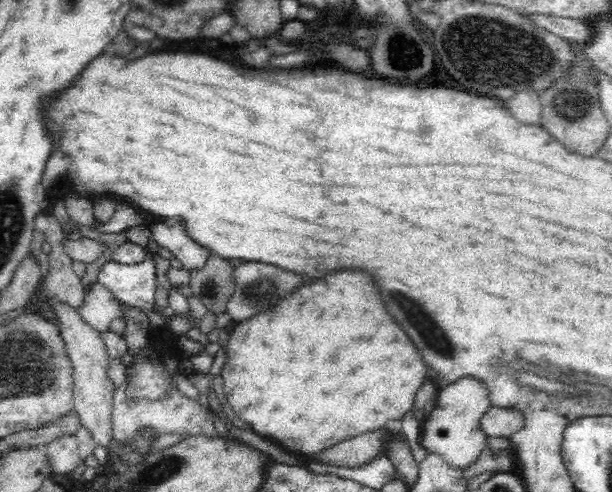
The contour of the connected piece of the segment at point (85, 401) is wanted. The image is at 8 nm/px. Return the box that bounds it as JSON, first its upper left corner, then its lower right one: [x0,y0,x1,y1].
[48,298,114,447]

